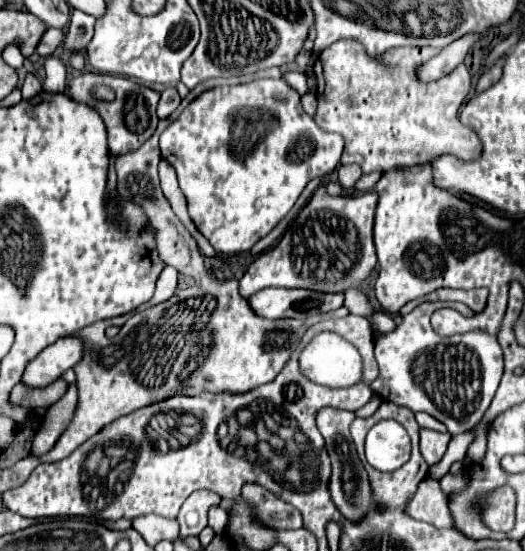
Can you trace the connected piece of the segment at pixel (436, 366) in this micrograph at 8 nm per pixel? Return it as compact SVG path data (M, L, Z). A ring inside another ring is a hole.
M435 301L421 303L403 317L397 329L381 333L375 341L375 359L379 363L379 377L371 383L373 393L413 413L425 411L447 425L451 435L471 431L491 405L503 375L503 353L497 339L481 329L441 337L431 327L431 313L449 307L463 317L475 313L463 303Z

